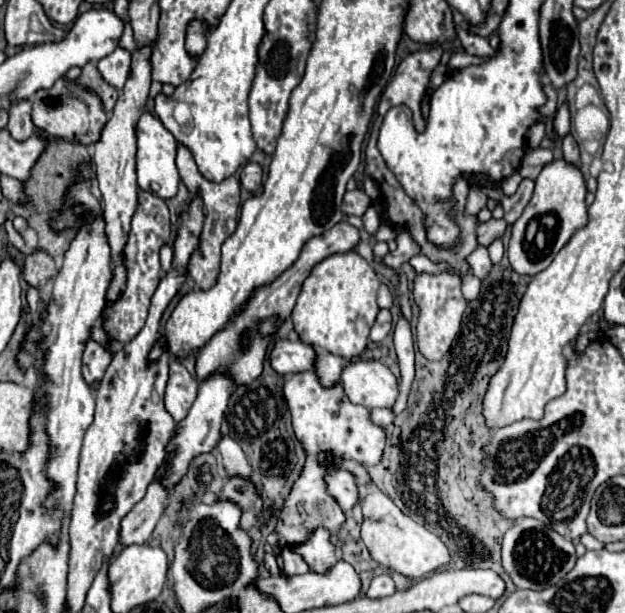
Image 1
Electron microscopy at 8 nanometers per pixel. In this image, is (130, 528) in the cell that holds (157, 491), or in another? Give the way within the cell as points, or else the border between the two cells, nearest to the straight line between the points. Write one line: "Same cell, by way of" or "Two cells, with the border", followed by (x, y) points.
Same cell, by way of (147, 511)

